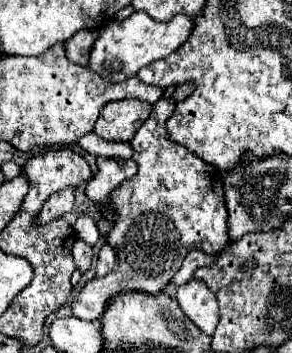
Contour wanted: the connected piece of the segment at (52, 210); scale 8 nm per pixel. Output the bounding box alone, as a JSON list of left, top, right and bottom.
[39,188,75,224]

